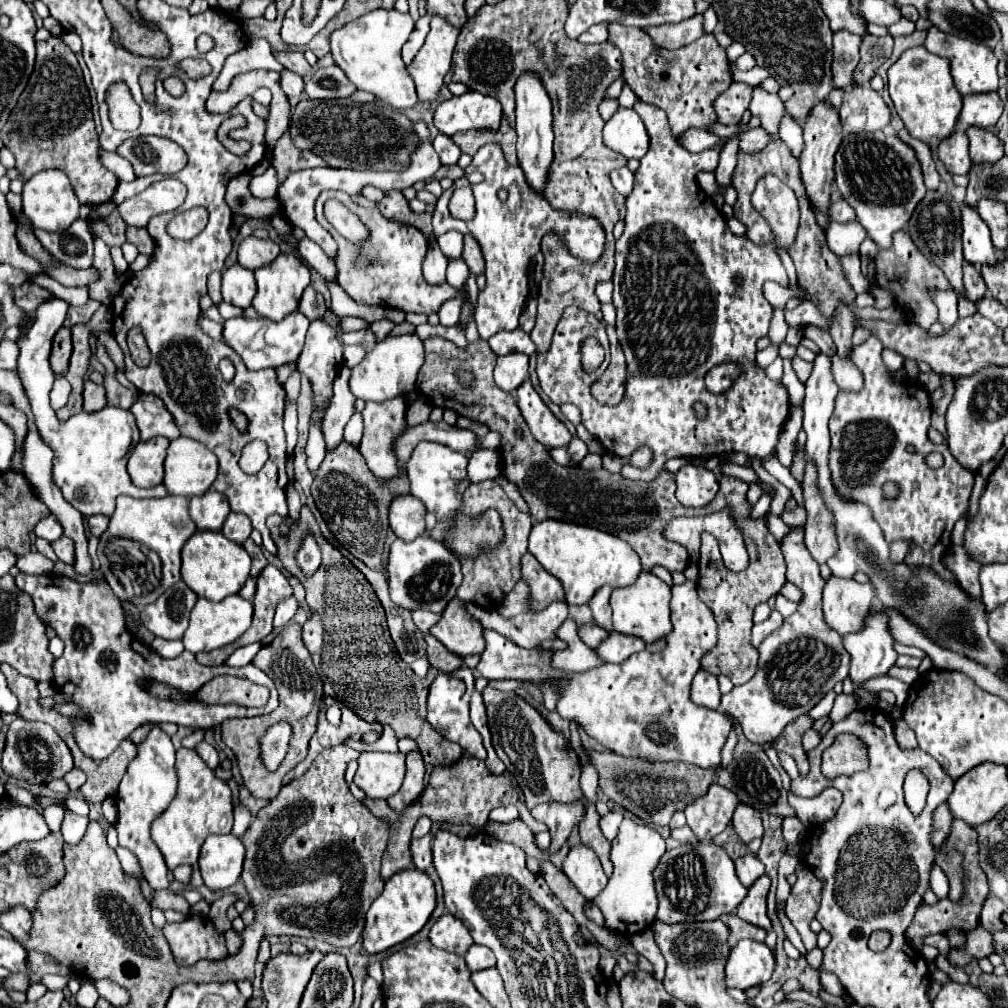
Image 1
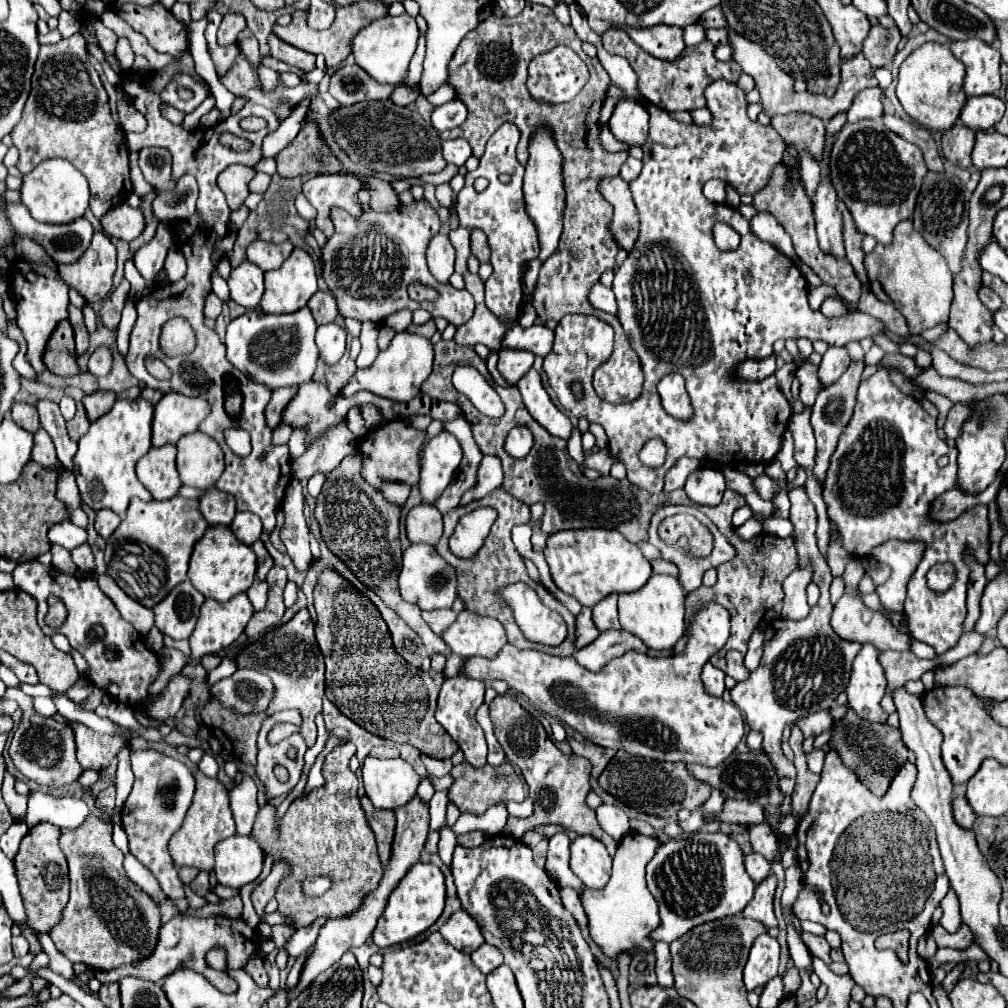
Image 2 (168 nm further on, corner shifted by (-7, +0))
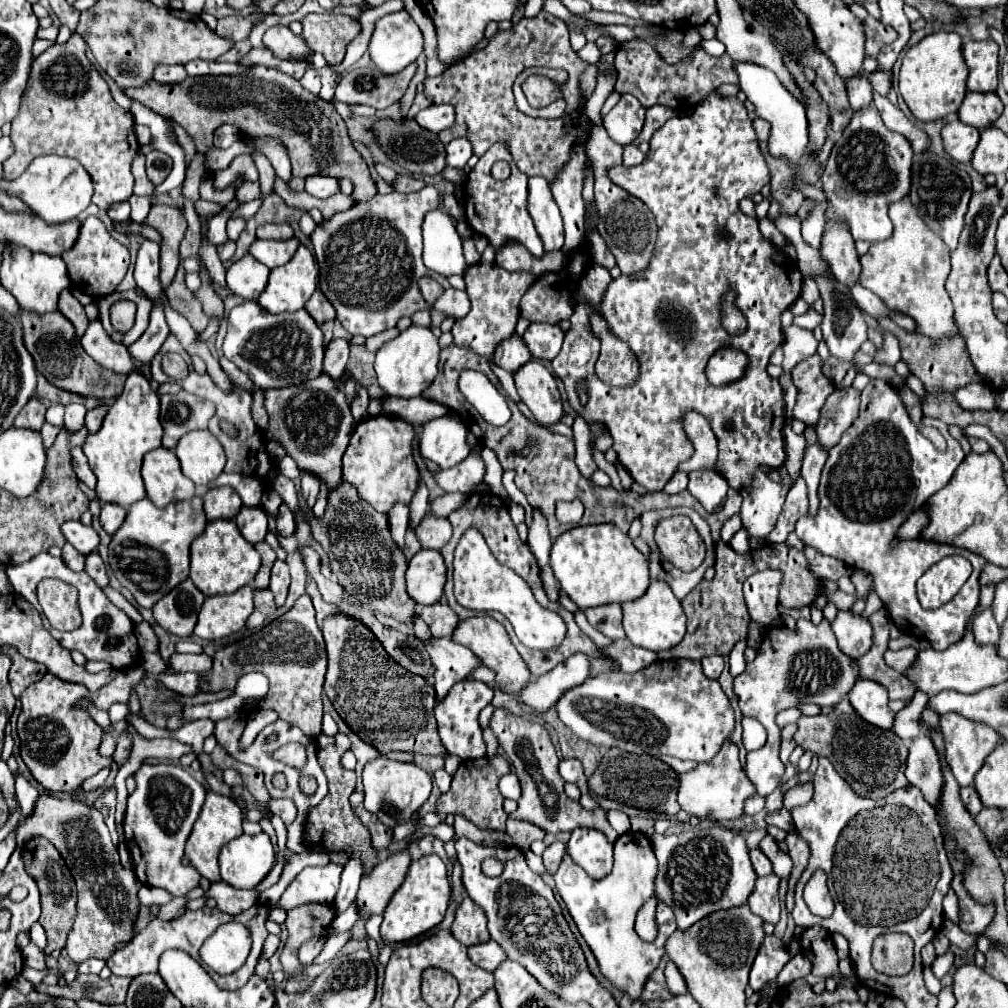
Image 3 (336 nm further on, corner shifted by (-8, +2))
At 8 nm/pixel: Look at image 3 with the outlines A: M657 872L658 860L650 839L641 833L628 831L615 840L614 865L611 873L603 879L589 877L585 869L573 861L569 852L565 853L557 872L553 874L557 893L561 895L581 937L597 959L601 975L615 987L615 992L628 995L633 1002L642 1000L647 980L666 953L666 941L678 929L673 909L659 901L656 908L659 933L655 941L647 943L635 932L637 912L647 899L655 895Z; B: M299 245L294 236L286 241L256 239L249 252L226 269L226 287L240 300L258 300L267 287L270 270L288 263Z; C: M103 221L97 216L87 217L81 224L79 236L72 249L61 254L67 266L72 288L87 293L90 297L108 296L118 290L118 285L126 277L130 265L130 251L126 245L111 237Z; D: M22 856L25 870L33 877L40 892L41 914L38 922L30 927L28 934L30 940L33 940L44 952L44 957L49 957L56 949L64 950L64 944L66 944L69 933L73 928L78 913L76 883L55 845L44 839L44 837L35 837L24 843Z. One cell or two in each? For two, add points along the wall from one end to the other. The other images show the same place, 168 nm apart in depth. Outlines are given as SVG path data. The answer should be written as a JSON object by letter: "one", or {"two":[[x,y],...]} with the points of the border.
{"A":"one","B":{"two":[[248,253],[262,262],[269,270]]},"C":"one","D":{"two":[[37,922],[41,925],[46,936],[43,951]]}}

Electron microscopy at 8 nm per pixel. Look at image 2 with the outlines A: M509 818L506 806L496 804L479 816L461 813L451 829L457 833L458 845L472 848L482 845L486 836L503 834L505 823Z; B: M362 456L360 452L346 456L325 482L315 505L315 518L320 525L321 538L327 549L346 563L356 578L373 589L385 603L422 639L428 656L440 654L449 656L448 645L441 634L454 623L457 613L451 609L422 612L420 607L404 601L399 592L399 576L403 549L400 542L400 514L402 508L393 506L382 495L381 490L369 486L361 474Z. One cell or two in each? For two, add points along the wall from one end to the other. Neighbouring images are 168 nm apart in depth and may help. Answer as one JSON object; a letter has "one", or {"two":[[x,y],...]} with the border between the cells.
{"A":{"two":[[486,835],[481,830],[471,830],[457,836]]},"B":{"two":[[422,612],[420,614],[421,618],[440,635]]}}

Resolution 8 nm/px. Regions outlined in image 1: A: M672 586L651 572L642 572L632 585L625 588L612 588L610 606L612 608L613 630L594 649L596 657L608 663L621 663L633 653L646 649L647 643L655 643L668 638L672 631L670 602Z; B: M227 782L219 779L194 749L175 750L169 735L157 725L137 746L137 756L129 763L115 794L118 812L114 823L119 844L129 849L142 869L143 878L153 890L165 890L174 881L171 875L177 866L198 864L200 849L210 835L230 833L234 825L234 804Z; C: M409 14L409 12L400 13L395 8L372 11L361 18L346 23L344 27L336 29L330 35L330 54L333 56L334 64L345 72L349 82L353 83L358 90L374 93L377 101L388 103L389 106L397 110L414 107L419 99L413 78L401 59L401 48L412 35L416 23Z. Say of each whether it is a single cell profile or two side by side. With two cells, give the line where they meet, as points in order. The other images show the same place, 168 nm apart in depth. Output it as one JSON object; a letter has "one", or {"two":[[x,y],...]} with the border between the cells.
{"A":{"two":[[614,630],[624,634],[633,634],[646,643]]},"B":{"two":[[176,750],[176,795],[151,824],[149,832],[162,854],[170,882]]},"C":"one"}

